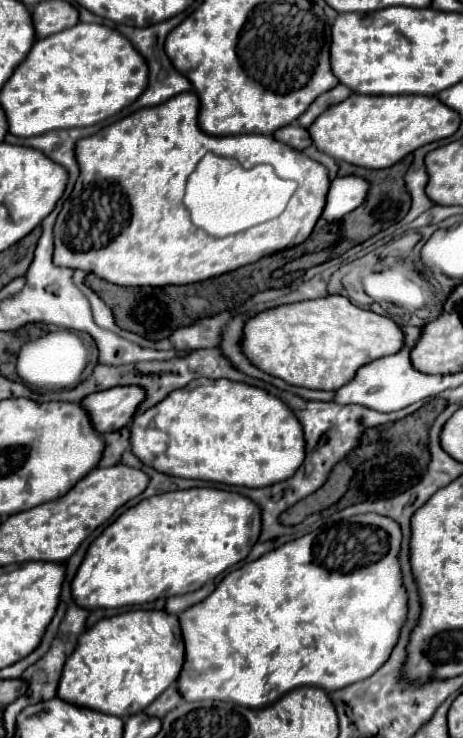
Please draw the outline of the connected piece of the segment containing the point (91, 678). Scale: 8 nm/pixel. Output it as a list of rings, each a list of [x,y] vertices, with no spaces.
[[[126,611],[98,621],[94,627],[90,627],[86,633],[80,635],[74,653],[68,657],[64,665],[58,685],[58,697],[78,707],[128,719],[130,715],[144,711],[164,689],[168,689],[176,681],[182,663],[184,663],[184,641],[180,635],[178,617],[172,617],[164,611]]]

